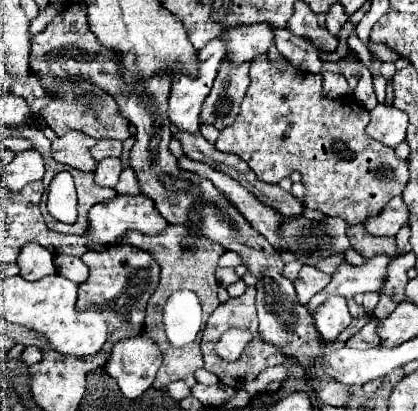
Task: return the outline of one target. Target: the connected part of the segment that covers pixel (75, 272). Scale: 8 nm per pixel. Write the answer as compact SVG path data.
M56 256L54 266L58 274L64 274L68 280L76 284L82 284L88 278L88 266L82 264L82 260L76 256Z

